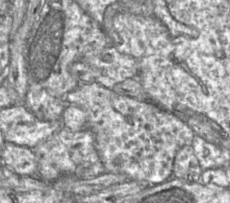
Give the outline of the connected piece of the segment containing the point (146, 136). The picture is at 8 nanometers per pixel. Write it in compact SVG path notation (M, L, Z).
M96 81L80 84L64 96L66 105L76 105L87 115L87 128L95 137L96 149L106 172L120 173L128 179L157 185L169 180L173 172L176 153L186 145L191 145L195 133L178 116L167 112L149 100L121 95Z

